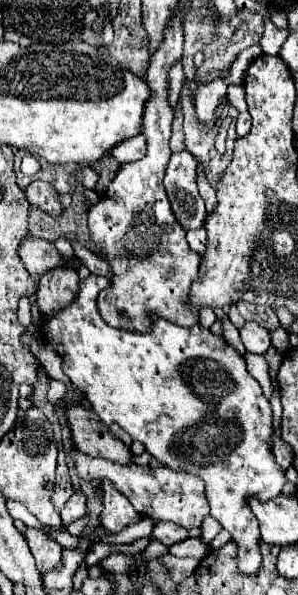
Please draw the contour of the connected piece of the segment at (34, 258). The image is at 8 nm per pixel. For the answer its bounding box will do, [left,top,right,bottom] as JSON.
[20,236,82,278]

